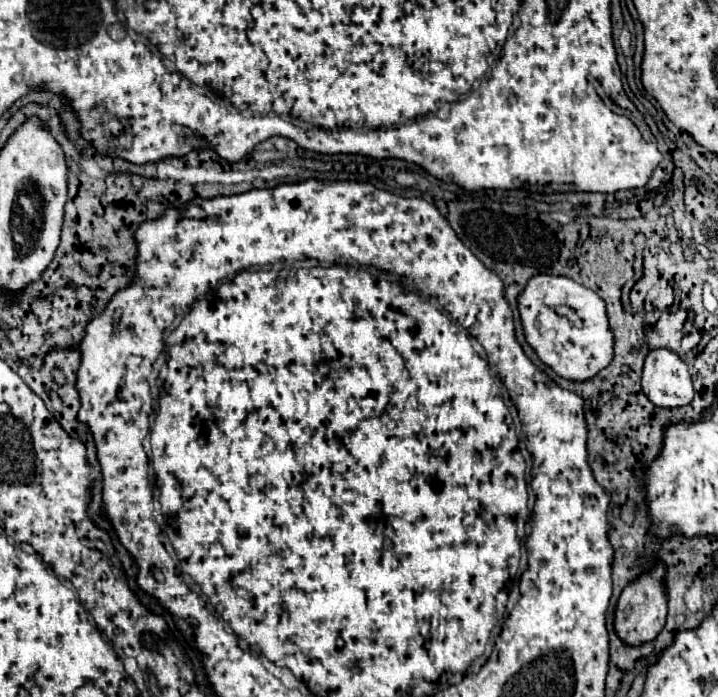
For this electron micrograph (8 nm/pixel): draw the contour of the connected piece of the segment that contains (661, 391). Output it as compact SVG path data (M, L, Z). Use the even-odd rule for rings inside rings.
M669 348L651 350L643 364L643 392L655 406L687 406L695 392L683 358Z

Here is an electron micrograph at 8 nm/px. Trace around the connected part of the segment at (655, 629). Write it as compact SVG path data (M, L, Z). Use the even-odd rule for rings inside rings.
M655 564L651 572L643 574L639 580L631 582L621 592L615 610L615 634L621 636L625 644L645 644L663 630L667 616L667 596L663 590L663 576L665 576L665 566Z

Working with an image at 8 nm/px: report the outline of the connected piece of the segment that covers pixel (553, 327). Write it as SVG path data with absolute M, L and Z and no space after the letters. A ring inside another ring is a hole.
M533 276L525 286L525 292L517 296L517 306L529 346L539 360L561 378L577 382L589 380L613 360L613 334L609 330L605 302L583 284L577 284L567 276ZM567 314L575 314L581 320L581 326L567 318Z

